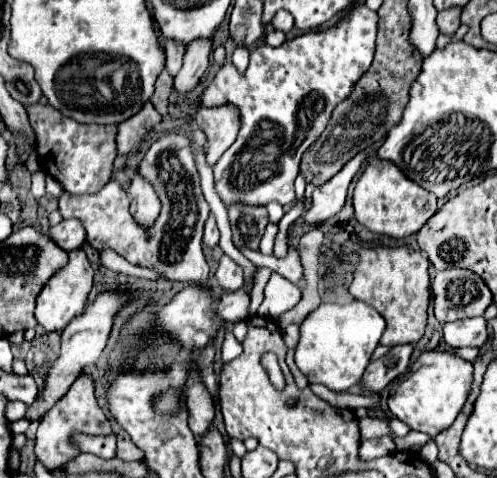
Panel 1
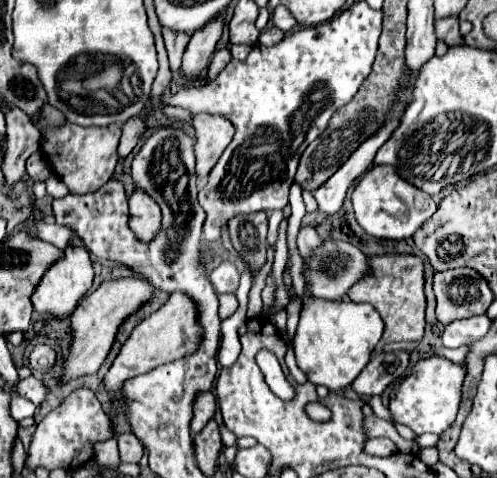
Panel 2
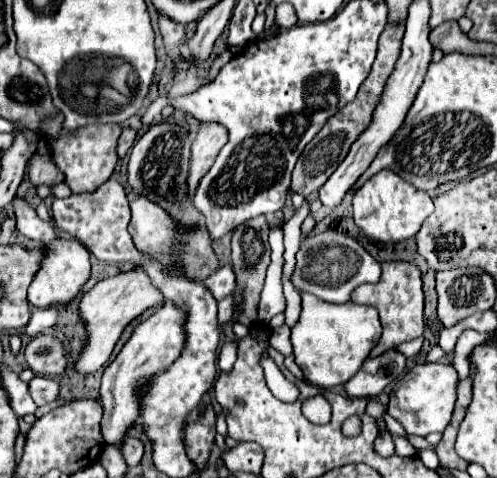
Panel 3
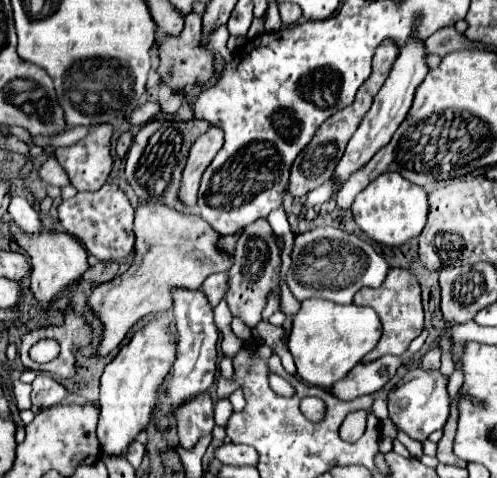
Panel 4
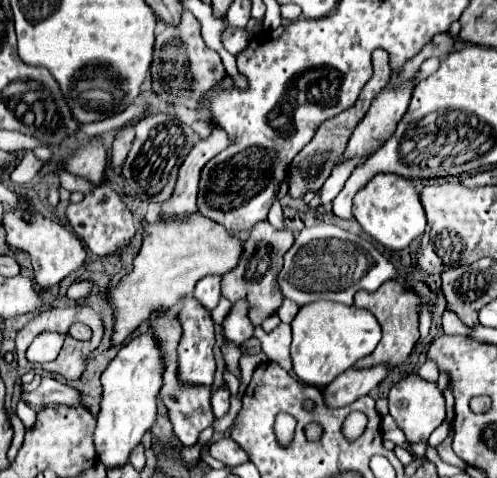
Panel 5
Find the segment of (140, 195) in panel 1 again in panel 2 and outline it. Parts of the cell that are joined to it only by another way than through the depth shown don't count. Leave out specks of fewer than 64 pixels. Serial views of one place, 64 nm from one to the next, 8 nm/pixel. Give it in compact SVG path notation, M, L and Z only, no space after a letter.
M136 190L130 196L130 228L140 242L150 244L162 228L162 212L158 204L146 194Z

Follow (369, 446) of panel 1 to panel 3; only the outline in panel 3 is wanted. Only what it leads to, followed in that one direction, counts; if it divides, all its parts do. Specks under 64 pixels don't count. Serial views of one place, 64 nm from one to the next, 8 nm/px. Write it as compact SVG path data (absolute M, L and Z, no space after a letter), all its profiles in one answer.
M388 431L380 433L374 442L374 448L382 456L394 454L394 443Z

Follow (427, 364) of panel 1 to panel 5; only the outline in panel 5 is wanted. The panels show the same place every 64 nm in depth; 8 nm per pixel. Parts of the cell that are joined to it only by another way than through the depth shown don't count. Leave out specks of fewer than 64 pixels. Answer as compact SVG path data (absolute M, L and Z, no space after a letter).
M406 376L400 380L396 386L392 386L390 394L390 416L396 420L396 424L404 430L408 442L428 442L428 436L442 424L446 418L446 408L444 408L444 396L440 394L438 386L432 382L422 380L420 376Z

